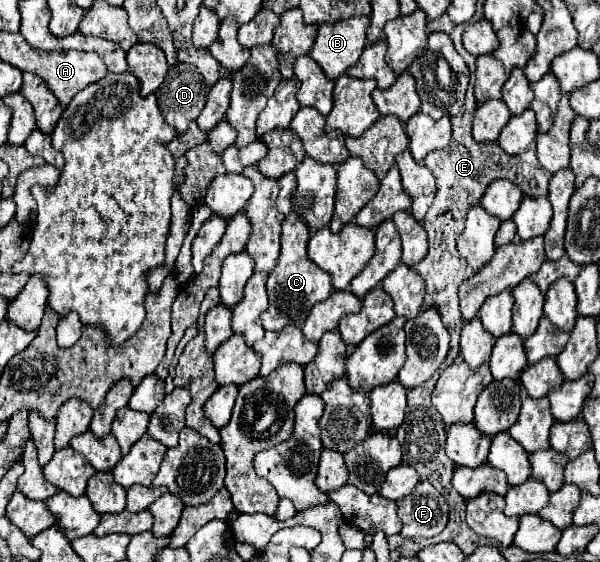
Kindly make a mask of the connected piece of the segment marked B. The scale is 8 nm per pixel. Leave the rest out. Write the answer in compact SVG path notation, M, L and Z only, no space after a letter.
M351 17L319 25L311 57L321 65L329 79L337 79L359 61L365 47L367 27L369 17Z

